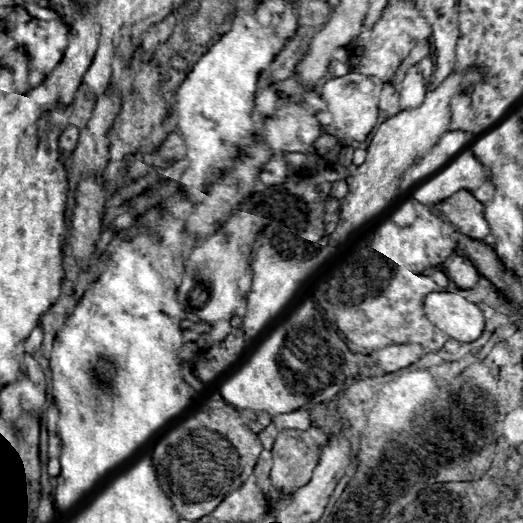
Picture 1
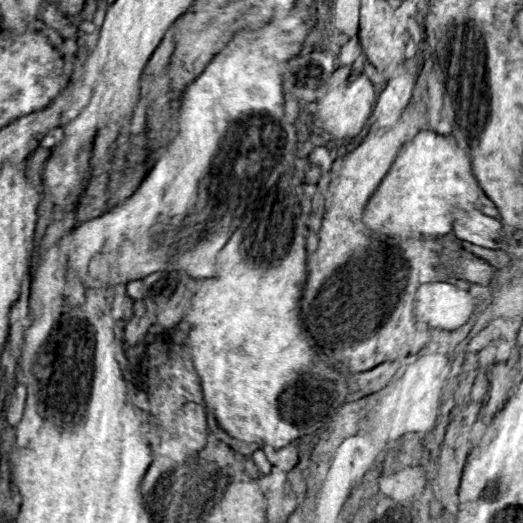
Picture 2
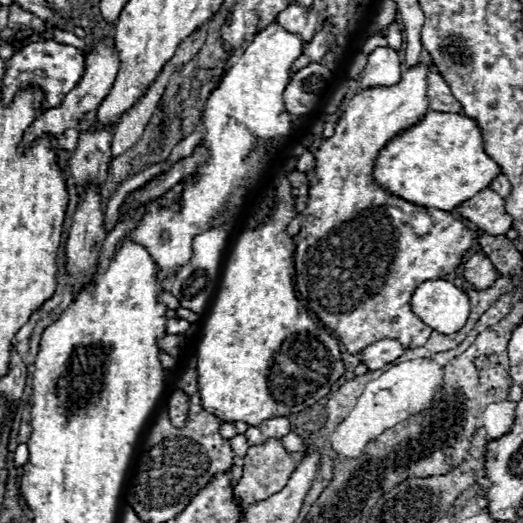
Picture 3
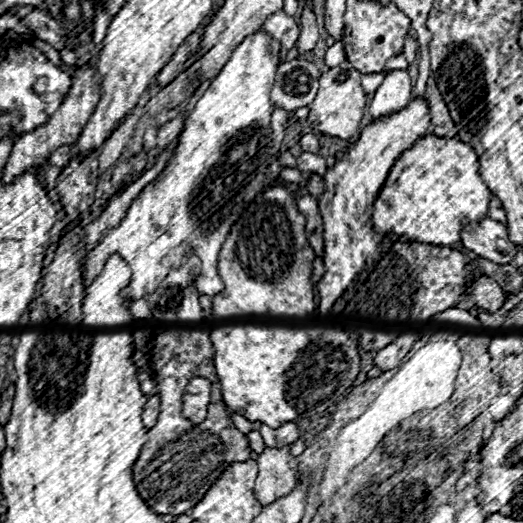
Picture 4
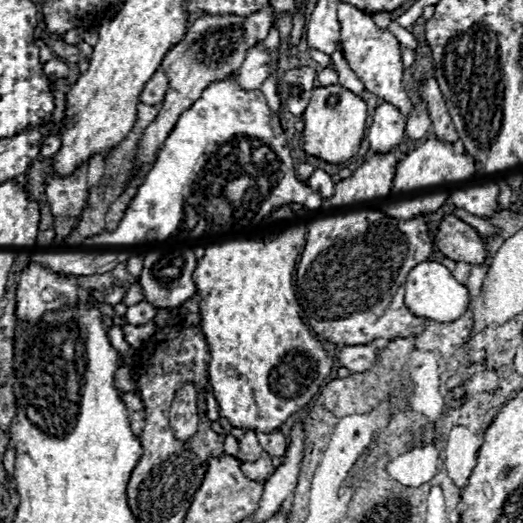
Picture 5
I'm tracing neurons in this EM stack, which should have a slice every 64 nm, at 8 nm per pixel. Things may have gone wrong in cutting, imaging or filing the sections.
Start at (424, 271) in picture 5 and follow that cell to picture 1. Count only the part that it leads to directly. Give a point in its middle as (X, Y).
(455, 314)

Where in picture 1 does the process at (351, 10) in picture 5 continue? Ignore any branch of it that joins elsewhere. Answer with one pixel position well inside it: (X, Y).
(379, 50)

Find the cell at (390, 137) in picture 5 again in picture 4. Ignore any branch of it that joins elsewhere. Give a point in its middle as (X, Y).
(394, 94)

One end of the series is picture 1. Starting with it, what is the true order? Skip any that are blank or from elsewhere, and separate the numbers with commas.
1, 3, 4, 2, 5

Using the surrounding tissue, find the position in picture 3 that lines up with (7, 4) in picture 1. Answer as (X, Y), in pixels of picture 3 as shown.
(24, 27)

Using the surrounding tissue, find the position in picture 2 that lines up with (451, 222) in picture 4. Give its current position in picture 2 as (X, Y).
(446, 216)

